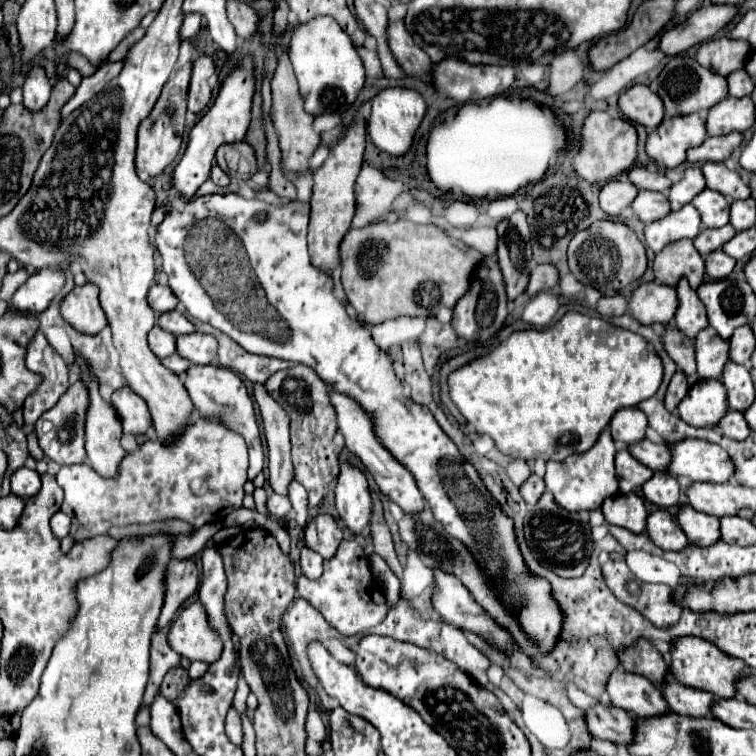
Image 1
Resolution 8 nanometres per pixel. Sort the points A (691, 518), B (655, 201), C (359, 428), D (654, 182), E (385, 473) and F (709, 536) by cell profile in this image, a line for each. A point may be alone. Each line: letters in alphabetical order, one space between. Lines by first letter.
A F
B
C E
D

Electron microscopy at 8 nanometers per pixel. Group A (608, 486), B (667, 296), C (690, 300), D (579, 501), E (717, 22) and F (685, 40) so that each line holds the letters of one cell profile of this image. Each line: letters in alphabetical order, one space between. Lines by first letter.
A D
B
C
E F

